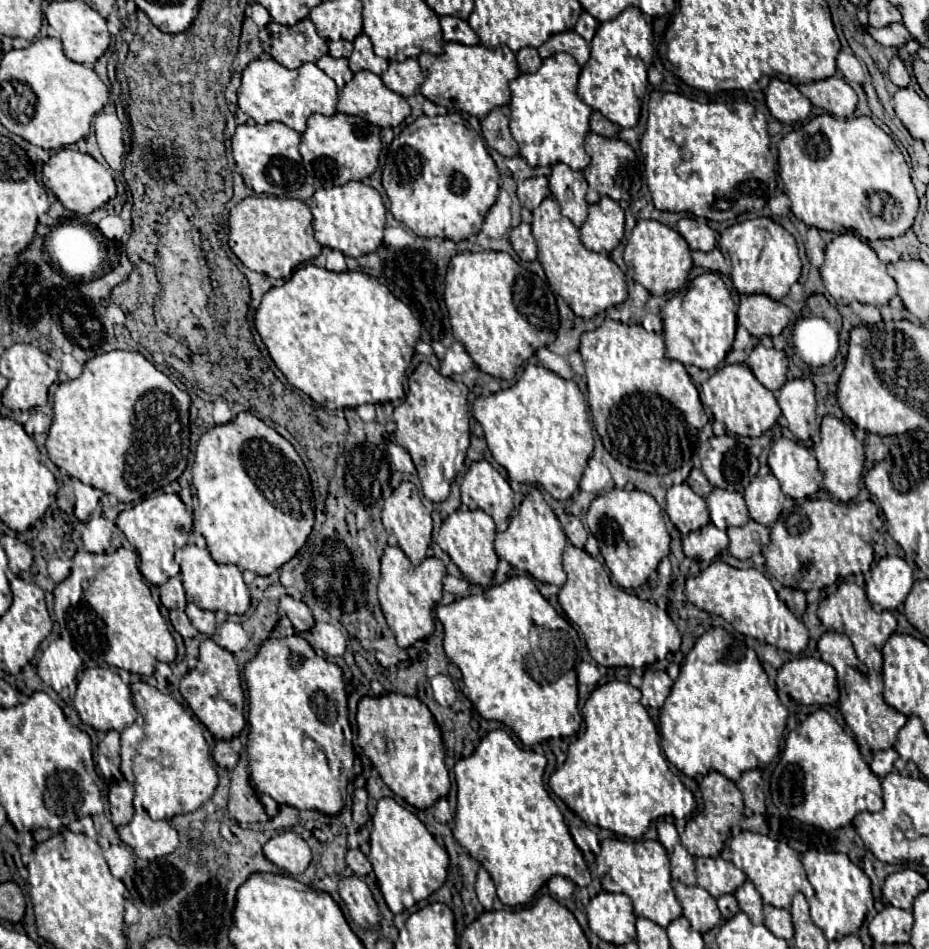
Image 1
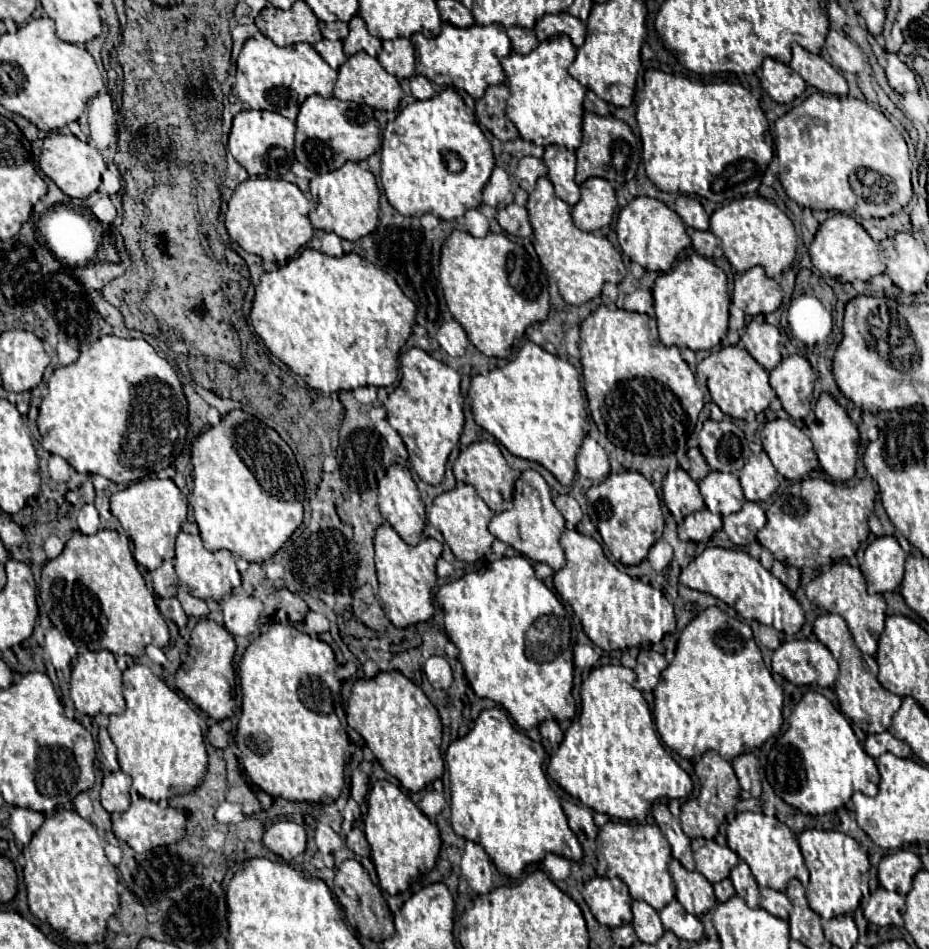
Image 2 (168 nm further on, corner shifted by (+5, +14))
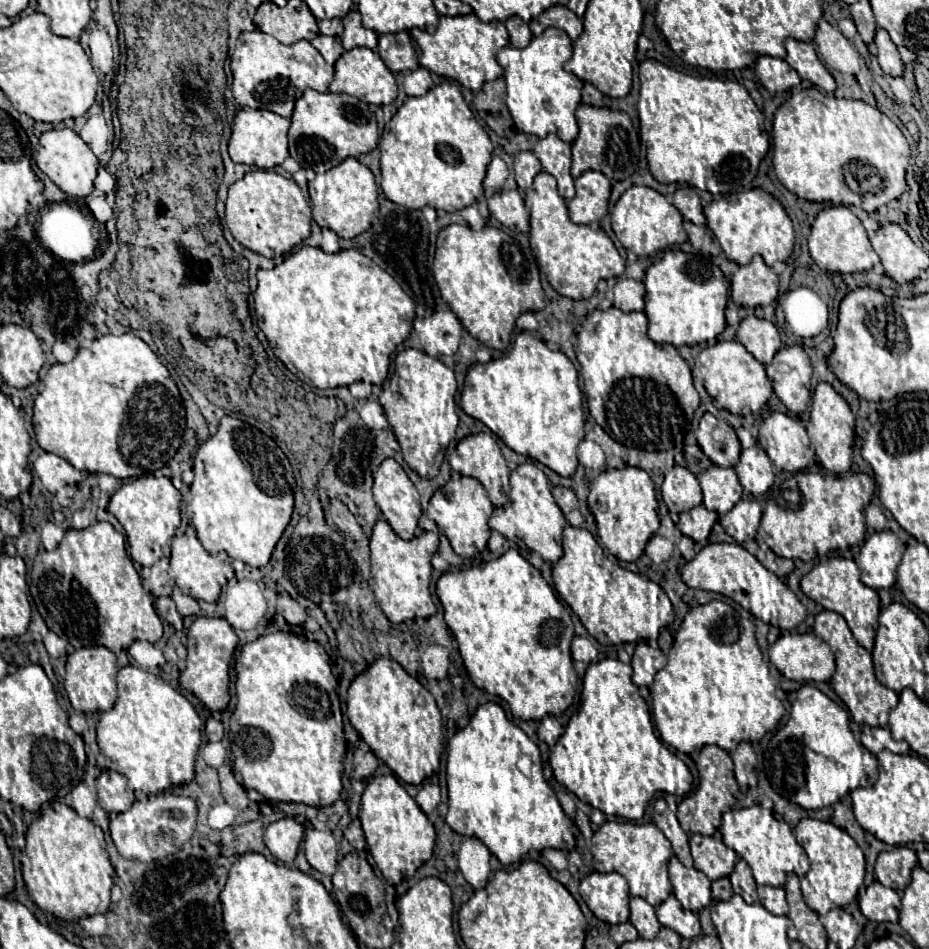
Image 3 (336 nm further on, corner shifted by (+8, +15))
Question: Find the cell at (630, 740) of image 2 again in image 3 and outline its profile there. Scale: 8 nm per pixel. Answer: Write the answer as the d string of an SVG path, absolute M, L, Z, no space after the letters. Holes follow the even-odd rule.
M604 658L588 666L580 708L550 754L554 778L592 808L628 820L640 820L656 792L684 796L692 786L686 764L656 736L648 706L630 680L632 666Z

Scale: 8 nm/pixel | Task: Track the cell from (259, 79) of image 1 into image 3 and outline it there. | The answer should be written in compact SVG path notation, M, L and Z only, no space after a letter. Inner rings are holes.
M260 30L242 32L236 50L230 58L232 66L232 94L240 106L248 108L264 108L280 114L282 118L290 118L294 110L294 102L304 94L306 88L328 92L328 86L334 78L334 68L326 64L320 52L308 42L300 40L296 44L284 46L274 36L268 36Z

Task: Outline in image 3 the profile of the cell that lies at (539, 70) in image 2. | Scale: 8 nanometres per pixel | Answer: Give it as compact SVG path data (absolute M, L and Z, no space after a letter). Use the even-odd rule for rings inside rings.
M548 28L548 32L536 36L526 48L504 46L496 60L504 68L504 82L508 88L506 106L520 132L544 138L548 134L560 136L566 144L572 144L578 136L576 108L580 104L580 90L584 82L564 70L564 64L572 56L572 40L560 32L560 28Z

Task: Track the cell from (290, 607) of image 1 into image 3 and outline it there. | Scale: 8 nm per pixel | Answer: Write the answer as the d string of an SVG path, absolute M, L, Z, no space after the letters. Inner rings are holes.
M286 592L278 594L278 612L286 618L288 624L304 624L308 618L306 610Z

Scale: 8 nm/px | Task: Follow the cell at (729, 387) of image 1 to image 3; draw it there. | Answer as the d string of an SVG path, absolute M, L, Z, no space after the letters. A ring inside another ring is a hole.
M734 340L718 342L716 346L702 350L696 358L696 368L694 370L692 368L692 377L700 397L701 389L706 388L706 392L720 408L736 416L740 416L746 408L750 408L752 412L760 410L772 396L772 384L766 376L764 366L740 342L734 342Z

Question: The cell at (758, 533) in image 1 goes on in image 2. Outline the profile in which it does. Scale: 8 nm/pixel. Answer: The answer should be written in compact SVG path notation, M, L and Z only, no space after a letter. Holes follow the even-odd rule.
M745 501L743 509L723 517L723 531L735 545L749 545L755 541L757 531L765 525L765 513L757 503Z

